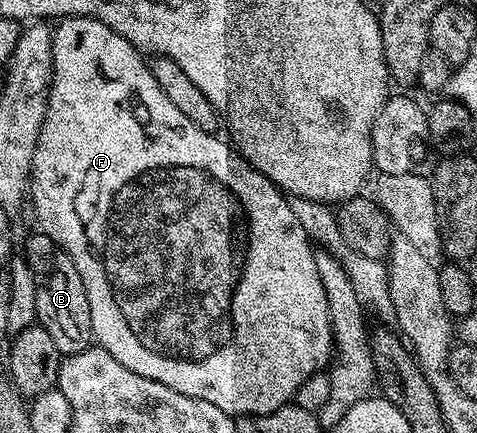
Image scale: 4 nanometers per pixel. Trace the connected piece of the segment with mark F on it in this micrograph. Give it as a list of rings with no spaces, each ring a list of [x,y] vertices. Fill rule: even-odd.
[[[74,16],[62,19],[54,27],[51,35],[51,88],[47,91],[47,111],[31,161],[29,206],[35,209],[38,229],[49,235],[70,256],[85,284],[94,341],[125,364],[125,368],[149,380],[157,380],[190,398],[209,400],[209,404],[217,404],[221,412],[232,416],[268,414],[288,405],[294,399],[297,388],[332,361],[333,330],[331,334],[331,310],[327,307],[329,295],[321,284],[321,276],[317,276],[313,243],[292,212],[290,201],[274,182],[247,165],[247,159],[224,142],[215,134],[201,132],[197,124],[190,122],[173,105],[173,100],[165,96],[161,84],[157,84],[151,75],[144,55],[129,44],[129,40],[117,36],[113,28],[100,26],[95,18]]]

